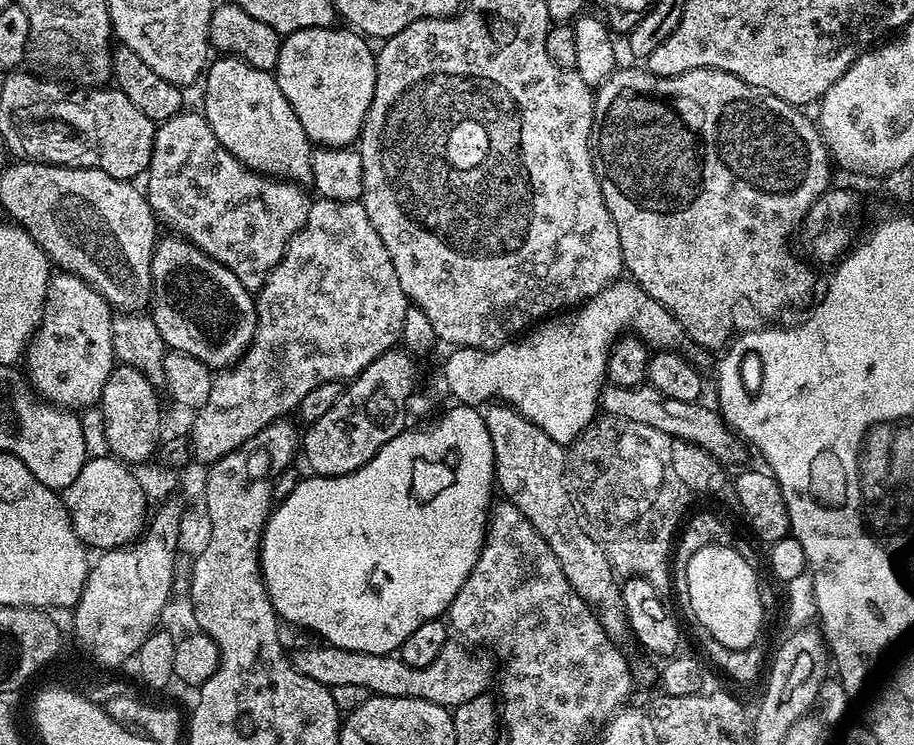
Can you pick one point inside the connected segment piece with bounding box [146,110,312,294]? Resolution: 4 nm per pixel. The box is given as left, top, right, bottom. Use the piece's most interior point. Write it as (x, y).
(245, 220)

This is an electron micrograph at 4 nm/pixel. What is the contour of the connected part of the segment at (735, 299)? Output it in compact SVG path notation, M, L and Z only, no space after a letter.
M620 66L595 89L594 103L598 111L592 125L592 165L600 183L602 198L610 210L610 218L614 226L618 226L618 242L622 242L622 258L627 275L683 326L694 343L709 350L723 349L733 339L732 331L735 328L755 329L761 322L775 321L772 319L782 315L787 308L809 303L808 295L816 284L816 276L811 268L813 265L807 259L799 260L792 253L788 239L791 236L793 239L810 206L814 206L816 199L830 188L830 153L824 146L824 137L820 135L813 117L811 120L810 117L803 116L800 113L803 111L797 105L764 92L761 88L750 86L742 82L742 78L717 68L695 68L677 76L656 76L644 66Z

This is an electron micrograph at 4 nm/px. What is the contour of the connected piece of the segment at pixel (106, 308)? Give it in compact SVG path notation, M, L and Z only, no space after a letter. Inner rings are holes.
M57 271L53 275L48 283L48 299L44 301L44 317L40 319L40 327L29 340L22 357L26 379L41 400L69 410L81 410L80 408L88 410L99 401L106 386L106 378L110 378L112 369L117 363L114 342L111 341L113 319L112 305L108 304L106 298L102 298L102 294L98 294L98 290L94 290L85 280L69 272Z

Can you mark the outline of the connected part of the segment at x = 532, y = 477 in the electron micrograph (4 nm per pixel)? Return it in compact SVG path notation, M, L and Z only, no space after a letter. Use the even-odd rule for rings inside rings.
M489 403L482 415L486 430L490 430L496 463L496 484L499 491L500 488L504 491L503 499L509 500L528 519L530 526L542 534L546 546L554 550L554 558L558 558L562 574L566 574L572 591L577 592L592 607L606 634L617 642L623 641L623 636L627 637L629 631L620 593L622 584L617 573L612 571L606 554L602 554L602 546L594 542L582 523L566 479L565 449L508 403Z

